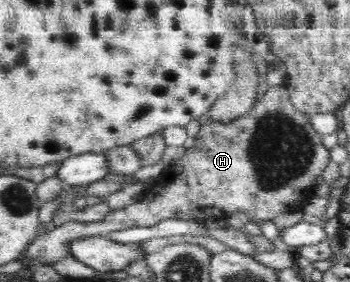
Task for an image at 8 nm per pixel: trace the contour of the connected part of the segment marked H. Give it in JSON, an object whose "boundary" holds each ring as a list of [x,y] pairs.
{"boundary":[[[285,85],[271,87],[251,111],[237,120],[219,124],[207,119],[205,123],[201,123],[195,146],[187,150],[176,164],[164,169],[157,178],[161,189],[153,189],[145,201],[133,202],[125,209],[111,210],[102,221],[70,222],[38,234],[17,260],[52,264],[69,254],[69,245],[77,238],[106,237],[111,231],[129,227],[153,227],[163,219],[181,219],[187,213],[197,219],[227,219],[235,213],[245,211],[253,223],[274,221],[281,213],[301,211],[301,205],[308,204],[309,197],[301,195],[307,195],[313,189],[313,181],[321,177],[325,165],[329,163],[330,153],[327,147],[321,145],[321,137],[310,123],[310,116],[293,106]]]}

